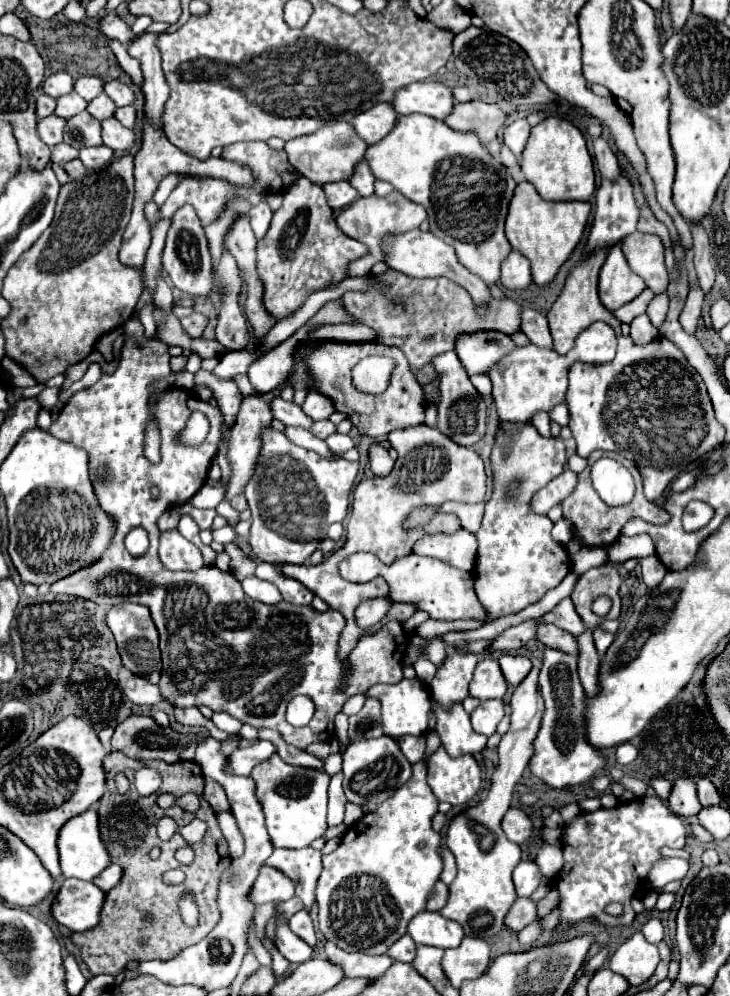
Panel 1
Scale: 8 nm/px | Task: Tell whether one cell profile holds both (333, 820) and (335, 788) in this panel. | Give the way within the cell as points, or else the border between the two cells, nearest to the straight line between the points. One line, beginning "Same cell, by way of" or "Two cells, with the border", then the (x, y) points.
Same cell, by way of (335, 804)

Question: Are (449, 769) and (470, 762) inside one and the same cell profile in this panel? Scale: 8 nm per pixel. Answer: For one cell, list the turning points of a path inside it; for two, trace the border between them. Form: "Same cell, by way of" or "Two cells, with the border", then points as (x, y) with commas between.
Same cell, by way of (460, 769)

